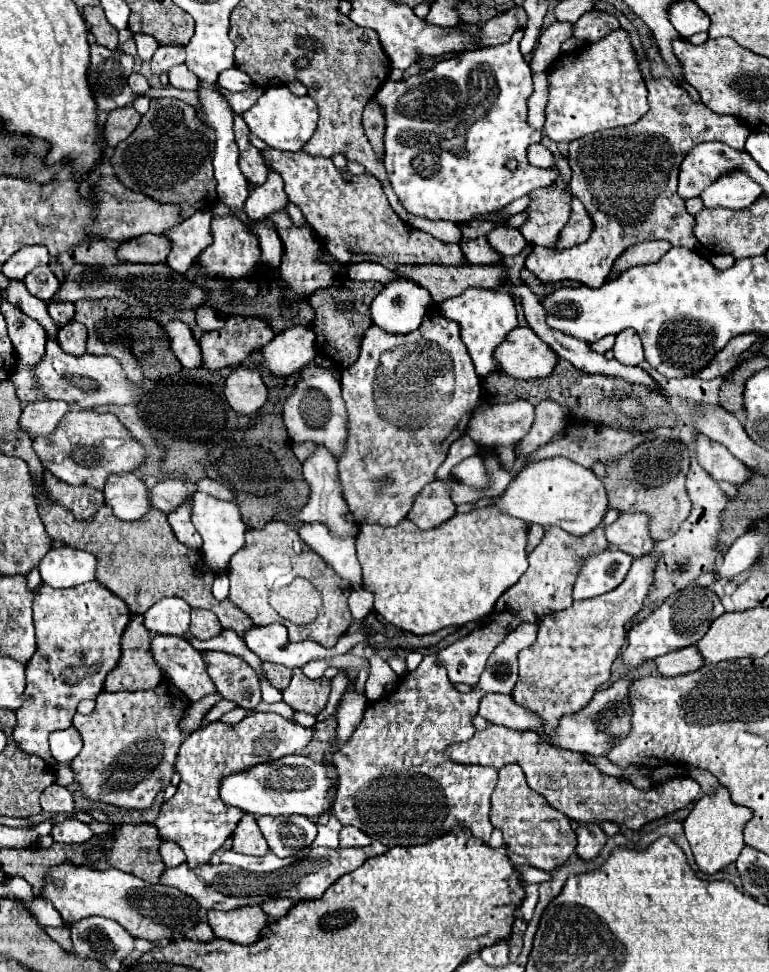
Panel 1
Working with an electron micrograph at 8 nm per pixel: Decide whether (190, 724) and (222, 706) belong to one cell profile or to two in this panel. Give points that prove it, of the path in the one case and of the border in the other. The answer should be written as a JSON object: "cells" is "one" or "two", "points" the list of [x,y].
{"cells":"two","points":[[205,723],[205,714],[207,714],[207,712],[209,712],[209,710],[217,702],[219,702],[219,700],[222,699]]}

